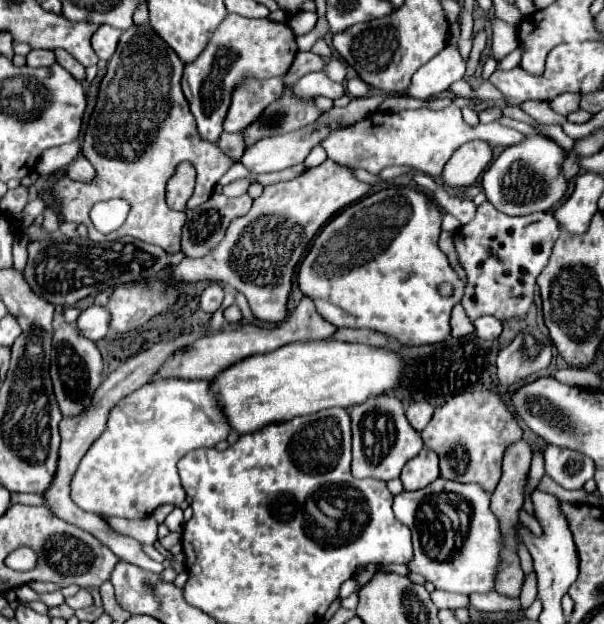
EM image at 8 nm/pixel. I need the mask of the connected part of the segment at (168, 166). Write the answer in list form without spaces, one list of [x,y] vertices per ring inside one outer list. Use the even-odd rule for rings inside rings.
[[[148,23],[132,25],[122,33],[118,49],[108,61],[106,75],[100,81],[96,107],[88,119],[82,143],[82,155],[94,165],[96,177],[92,183],[78,183],[58,175],[52,185],[52,199],[62,221],[84,223],[92,241],[112,241],[130,235],[158,245],[168,253],[178,253],[186,213],[166,205],[166,183],[178,163],[190,161],[196,169],[196,187],[188,199],[188,209],[208,201],[216,181],[234,165],[234,159],[226,157],[216,143],[208,143],[198,135],[196,121],[180,89],[182,69],[182,59],[176,57],[174,49],[170,49]],[[112,197],[128,201],[130,213],[122,227],[104,235],[92,225],[88,211],[96,201]]]

